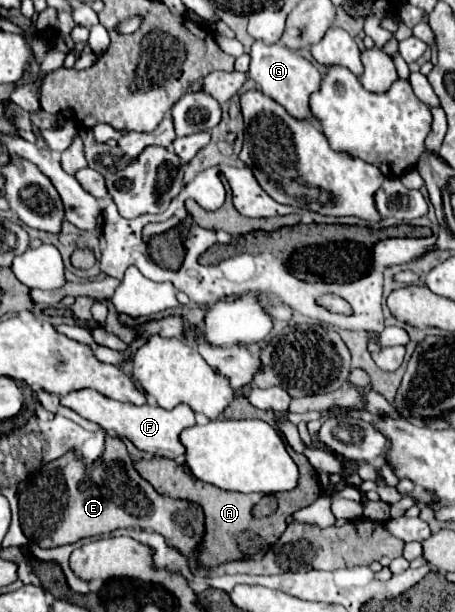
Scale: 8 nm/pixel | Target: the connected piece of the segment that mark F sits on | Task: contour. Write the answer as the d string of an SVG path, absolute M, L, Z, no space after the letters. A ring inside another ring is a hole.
M94 389L70 391L70 395L60 397L60 405L74 409L80 417L100 425L108 433L114 431L116 435L130 439L142 451L148 451L148 453L160 455L160 457L170 457L170 459L176 459L176 457L184 455L184 447L180 445L178 435L180 435L182 429L194 425L194 413L188 405L178 405L170 411L166 411L162 407L152 407L152 405L136 407L136 405L130 405L130 403L108 399Z

